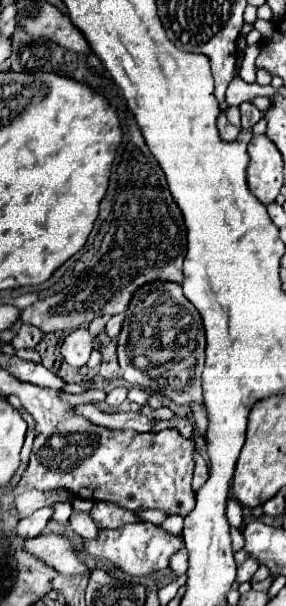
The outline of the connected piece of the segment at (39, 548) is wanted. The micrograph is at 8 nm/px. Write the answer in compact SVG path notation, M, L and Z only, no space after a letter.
M38 535L26 541L24 551L36 555L42 563L48 563L60 575L78 575L86 571L86 565L76 557L72 543L62 535Z

